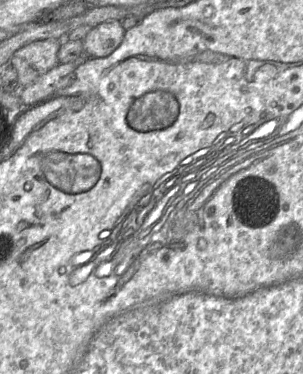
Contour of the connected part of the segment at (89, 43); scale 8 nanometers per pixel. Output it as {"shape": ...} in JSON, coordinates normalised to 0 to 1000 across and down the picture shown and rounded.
{"shape":[[[353,56],[307,72],[274,104],[274,136],[300,155],[343,155],[403,115],[413,80],[399,56]]]}

